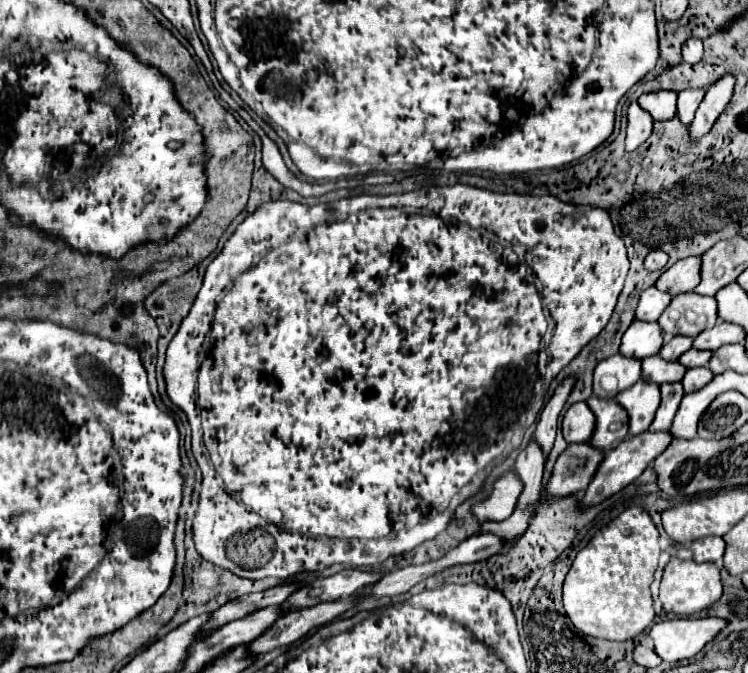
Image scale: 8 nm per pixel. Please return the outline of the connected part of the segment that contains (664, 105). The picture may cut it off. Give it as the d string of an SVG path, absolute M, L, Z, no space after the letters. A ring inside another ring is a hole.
M672 90L646 92L638 98L638 104L652 114L654 120L670 120L676 116L676 98L678 94Z

